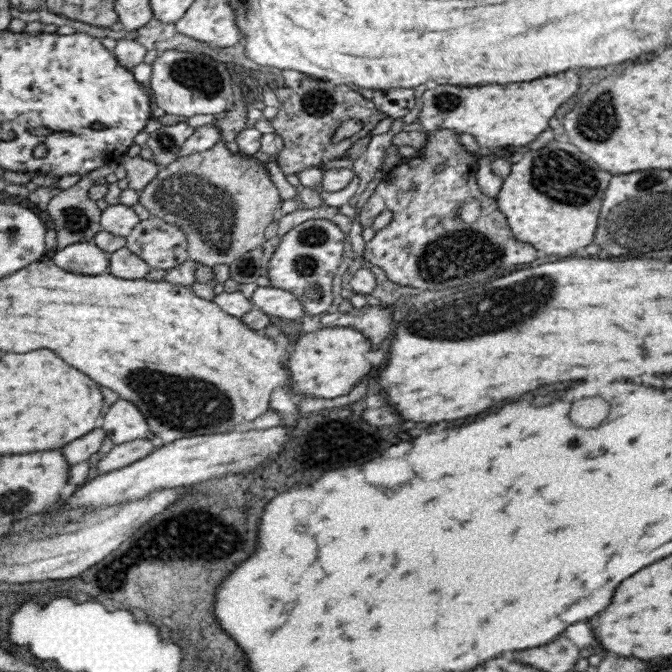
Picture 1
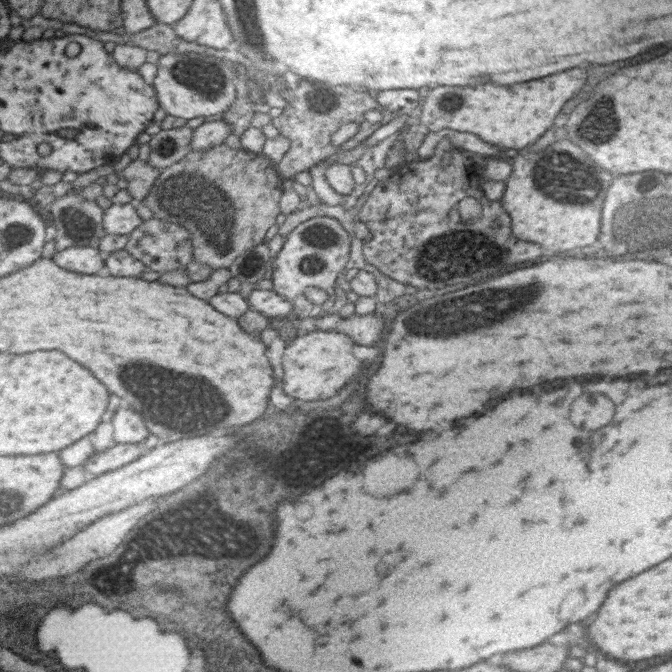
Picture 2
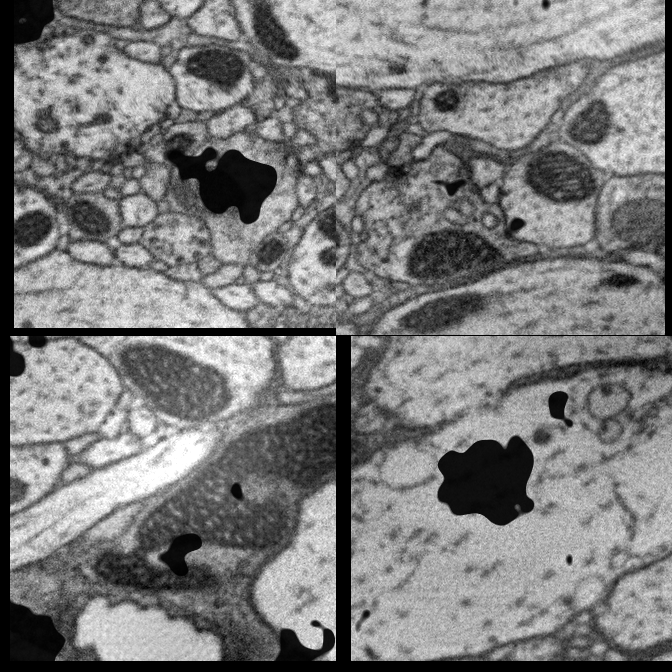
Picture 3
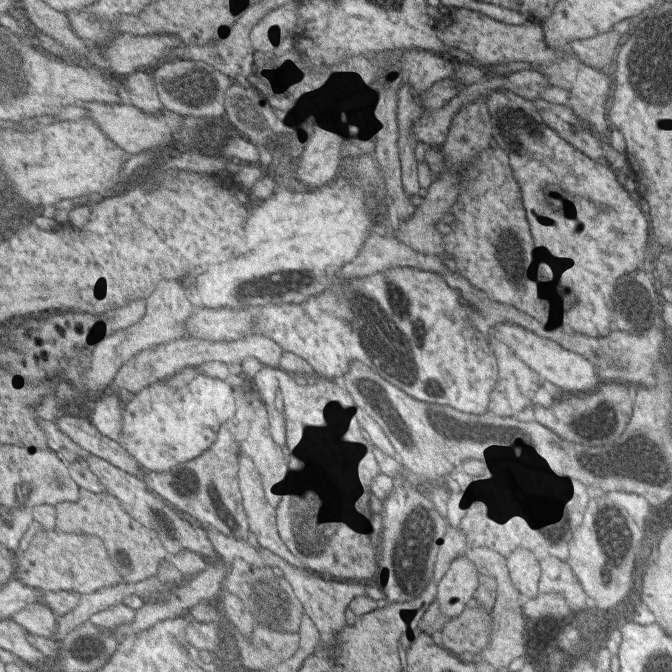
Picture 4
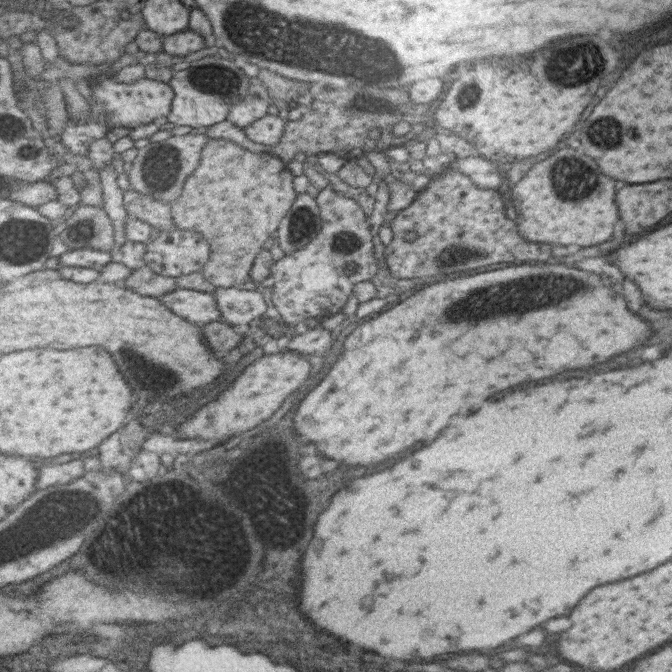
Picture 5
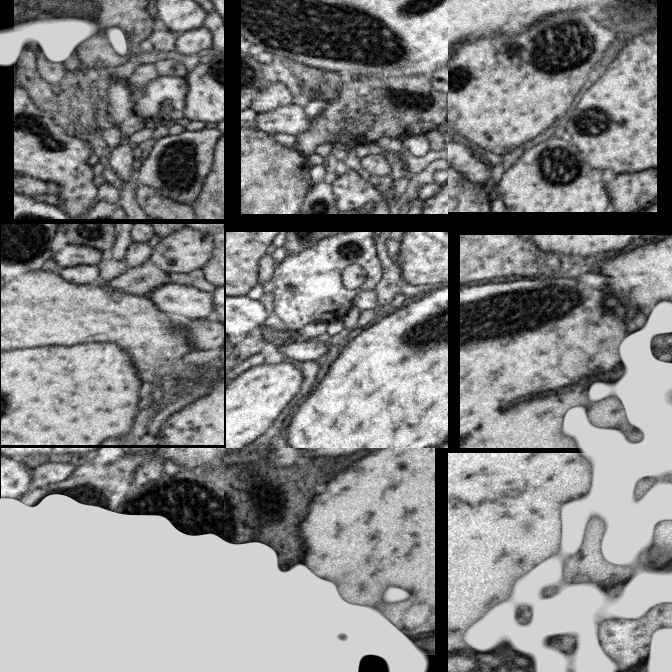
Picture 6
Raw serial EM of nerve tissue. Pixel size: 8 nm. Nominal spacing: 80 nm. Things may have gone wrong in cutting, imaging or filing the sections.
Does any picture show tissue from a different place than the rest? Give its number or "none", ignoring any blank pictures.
4

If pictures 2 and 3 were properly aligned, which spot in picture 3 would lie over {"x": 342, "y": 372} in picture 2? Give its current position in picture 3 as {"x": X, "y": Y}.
{"x": 356, "y": 361}

